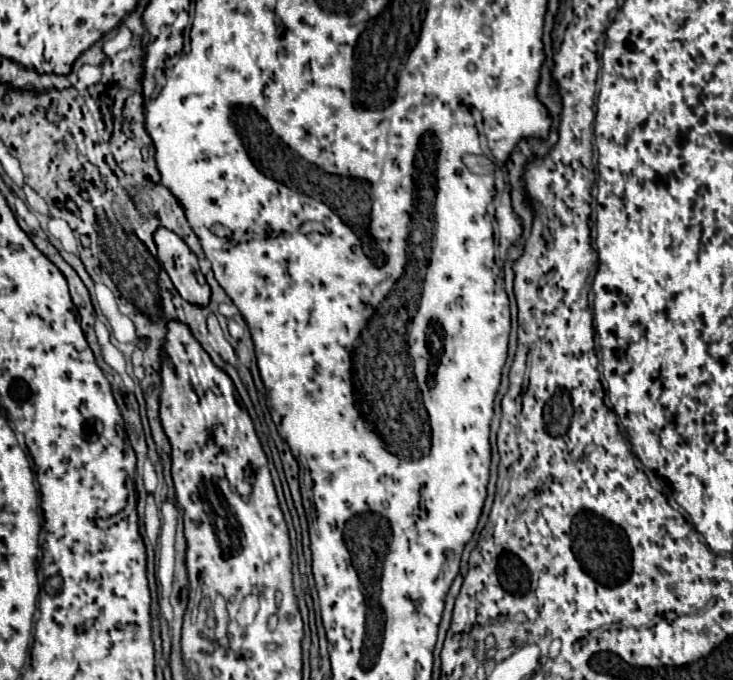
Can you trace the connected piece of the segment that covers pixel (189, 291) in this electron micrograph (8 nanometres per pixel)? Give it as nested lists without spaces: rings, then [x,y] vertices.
[[[158,227],[154,233],[156,247],[160,249],[158,257],[164,263],[176,291],[188,303],[208,307],[210,303],[210,285],[206,283],[196,255],[188,249],[188,245],[166,227]]]

